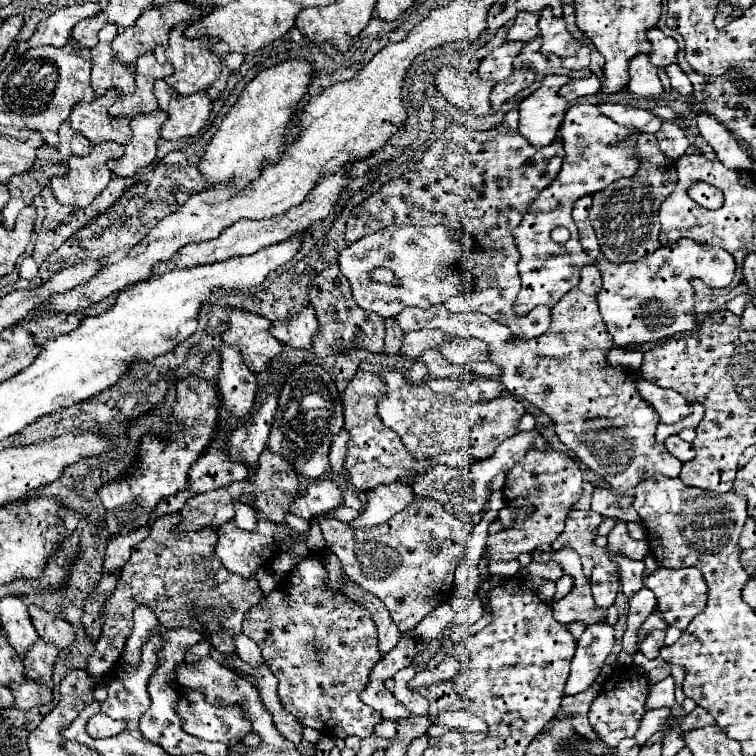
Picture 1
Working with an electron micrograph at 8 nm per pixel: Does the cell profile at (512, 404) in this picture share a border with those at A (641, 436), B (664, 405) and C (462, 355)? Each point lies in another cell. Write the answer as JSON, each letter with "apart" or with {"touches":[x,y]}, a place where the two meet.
{"A":{"touches":[515,397]},"B":"apart","C":"apart"}

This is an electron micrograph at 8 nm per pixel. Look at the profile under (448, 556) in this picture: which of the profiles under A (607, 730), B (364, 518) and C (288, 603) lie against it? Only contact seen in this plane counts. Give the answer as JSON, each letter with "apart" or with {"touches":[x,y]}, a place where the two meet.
{"A":"apart","B":{"touches":[381,522]},"C":{"touches":[366,687]}}

